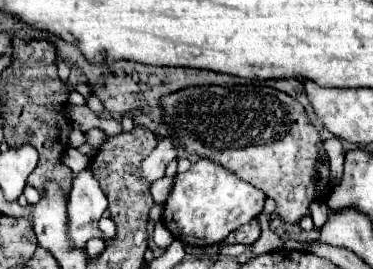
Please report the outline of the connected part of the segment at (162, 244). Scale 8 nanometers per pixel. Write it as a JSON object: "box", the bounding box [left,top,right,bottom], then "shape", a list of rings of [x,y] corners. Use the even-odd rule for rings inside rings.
{"box":[154,221,174,249],"shape":[[[158,221],[158,223],[156,223],[156,229],[154,229],[154,243],[156,243],[160,249],[166,249],[172,241],[174,241],[172,233],[168,233],[168,229]]]}

